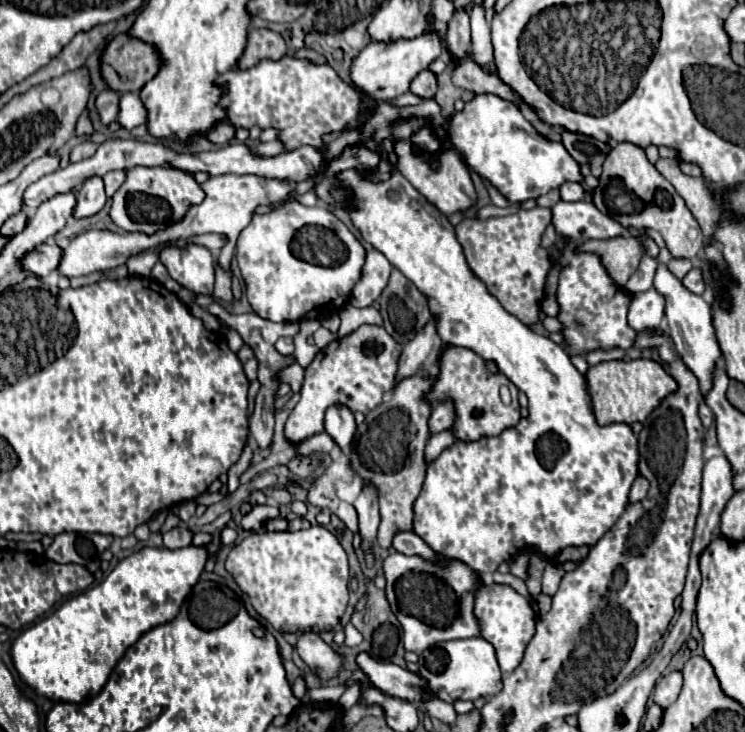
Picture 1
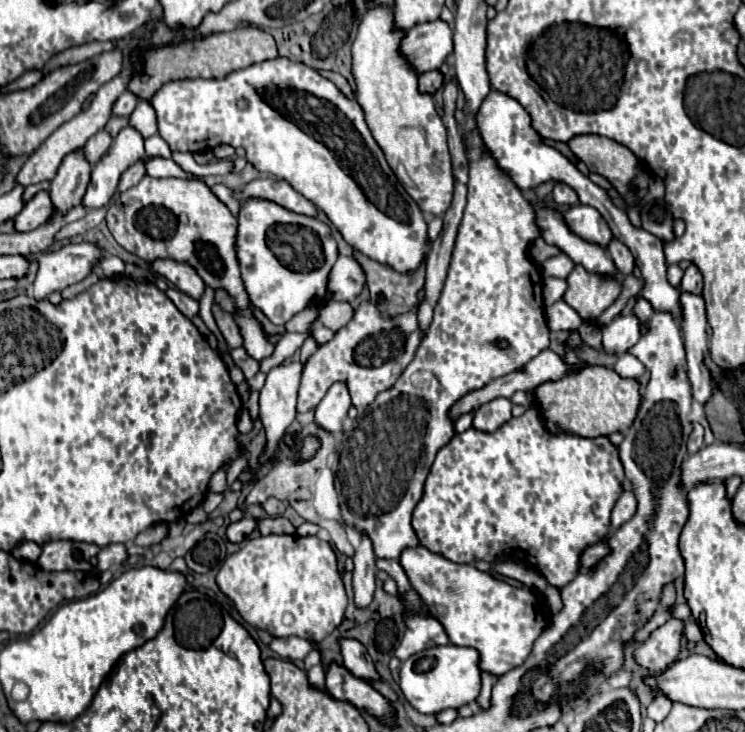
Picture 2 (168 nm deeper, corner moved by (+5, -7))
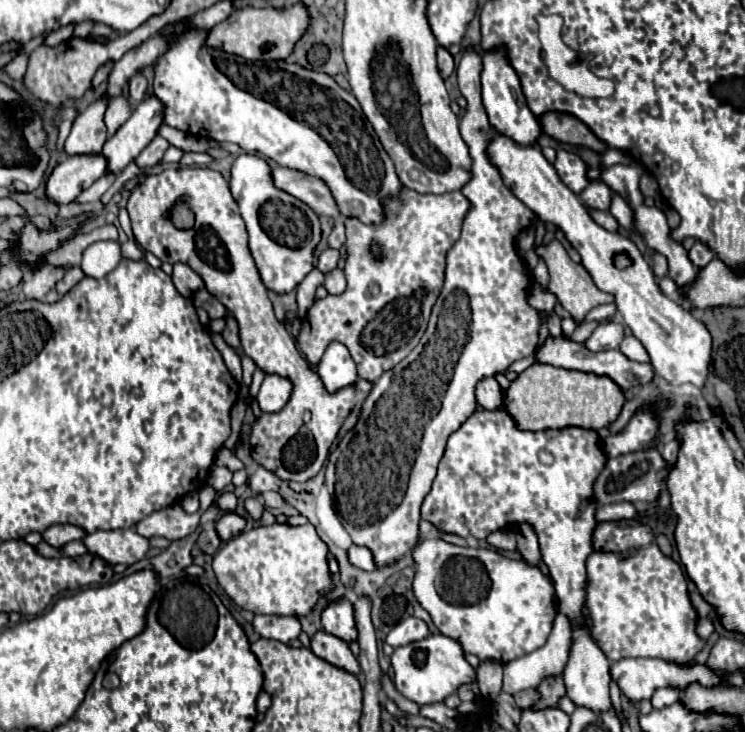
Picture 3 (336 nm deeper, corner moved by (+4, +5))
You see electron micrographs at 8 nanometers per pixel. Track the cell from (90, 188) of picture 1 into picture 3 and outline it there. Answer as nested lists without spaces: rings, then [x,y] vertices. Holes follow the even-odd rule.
[[[151,94],[131,114],[131,118],[103,146],[103,156],[109,160],[109,172],[121,172],[139,152],[157,136],[163,124],[163,104]]]

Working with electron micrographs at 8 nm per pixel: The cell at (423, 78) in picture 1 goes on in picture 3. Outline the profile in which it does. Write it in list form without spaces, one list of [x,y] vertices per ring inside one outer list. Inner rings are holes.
[[[439,46],[437,48],[437,66],[439,66],[439,72],[441,72],[441,78],[449,78],[451,72],[455,70],[455,62],[453,62],[453,56],[449,54],[447,48]]]

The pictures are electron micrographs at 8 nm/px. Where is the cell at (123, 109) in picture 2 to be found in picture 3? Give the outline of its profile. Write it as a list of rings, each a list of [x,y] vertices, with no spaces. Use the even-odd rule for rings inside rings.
[[[137,72],[131,80],[129,80],[129,98],[131,98],[131,102],[133,104],[139,104],[141,100],[143,100],[143,96],[145,96],[145,92],[147,92],[147,78],[141,74],[141,72]]]

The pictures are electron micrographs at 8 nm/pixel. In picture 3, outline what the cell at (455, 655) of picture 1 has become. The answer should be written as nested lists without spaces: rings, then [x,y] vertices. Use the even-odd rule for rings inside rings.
[[[431,634],[419,642],[395,648],[391,654],[391,666],[395,670],[393,682],[395,682],[397,690],[419,706],[443,702],[461,684],[475,680],[475,670],[463,658],[463,648],[459,646],[459,642],[455,642],[443,634]]]

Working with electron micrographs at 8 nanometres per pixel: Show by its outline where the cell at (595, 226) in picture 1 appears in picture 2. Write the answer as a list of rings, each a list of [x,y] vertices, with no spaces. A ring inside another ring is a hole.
[[[576,204],[574,208],[566,210],[562,216],[570,232],[574,232],[576,236],[582,236],[582,240],[590,240],[590,244],[602,244],[602,248],[606,248],[606,244],[614,240],[610,226],[602,218],[602,214],[592,206]]]

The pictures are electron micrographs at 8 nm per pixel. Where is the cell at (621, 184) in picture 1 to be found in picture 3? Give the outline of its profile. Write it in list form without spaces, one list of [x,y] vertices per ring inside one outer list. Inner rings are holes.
[[[547,112],[547,116],[539,116],[539,124],[543,134],[557,142],[575,144],[575,146],[587,146],[597,152],[605,152],[607,146],[575,116],[563,114],[563,112]]]

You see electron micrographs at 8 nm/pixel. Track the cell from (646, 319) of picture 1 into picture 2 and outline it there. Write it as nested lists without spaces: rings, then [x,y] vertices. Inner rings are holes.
[[[618,316],[602,330],[602,346],[608,354],[624,354],[630,346],[640,340],[642,324],[638,324],[638,316]]]

